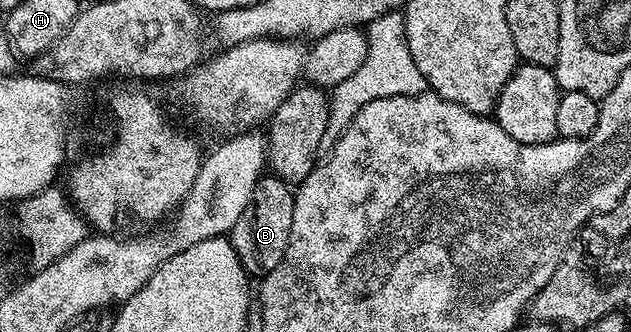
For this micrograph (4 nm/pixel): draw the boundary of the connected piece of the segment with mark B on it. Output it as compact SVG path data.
M263 175L252 191L248 207L244 207L244 215L240 215L240 219L236 219L231 227L228 234L230 242L251 278L267 277L280 263L280 259L284 259L284 251L288 251L288 239L292 231L294 195L295 190L281 178Z

